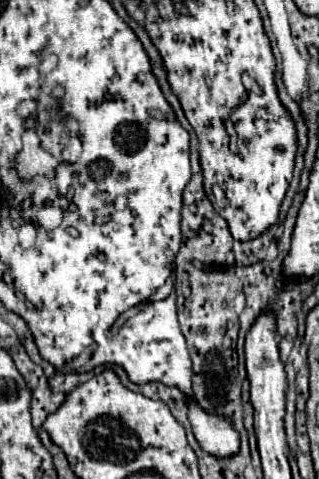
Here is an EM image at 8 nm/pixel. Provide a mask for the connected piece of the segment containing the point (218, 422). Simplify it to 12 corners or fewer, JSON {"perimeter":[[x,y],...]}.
{"perimeter":[[197,405],[189,413],[193,433],[207,453],[239,451],[229,419]]}

